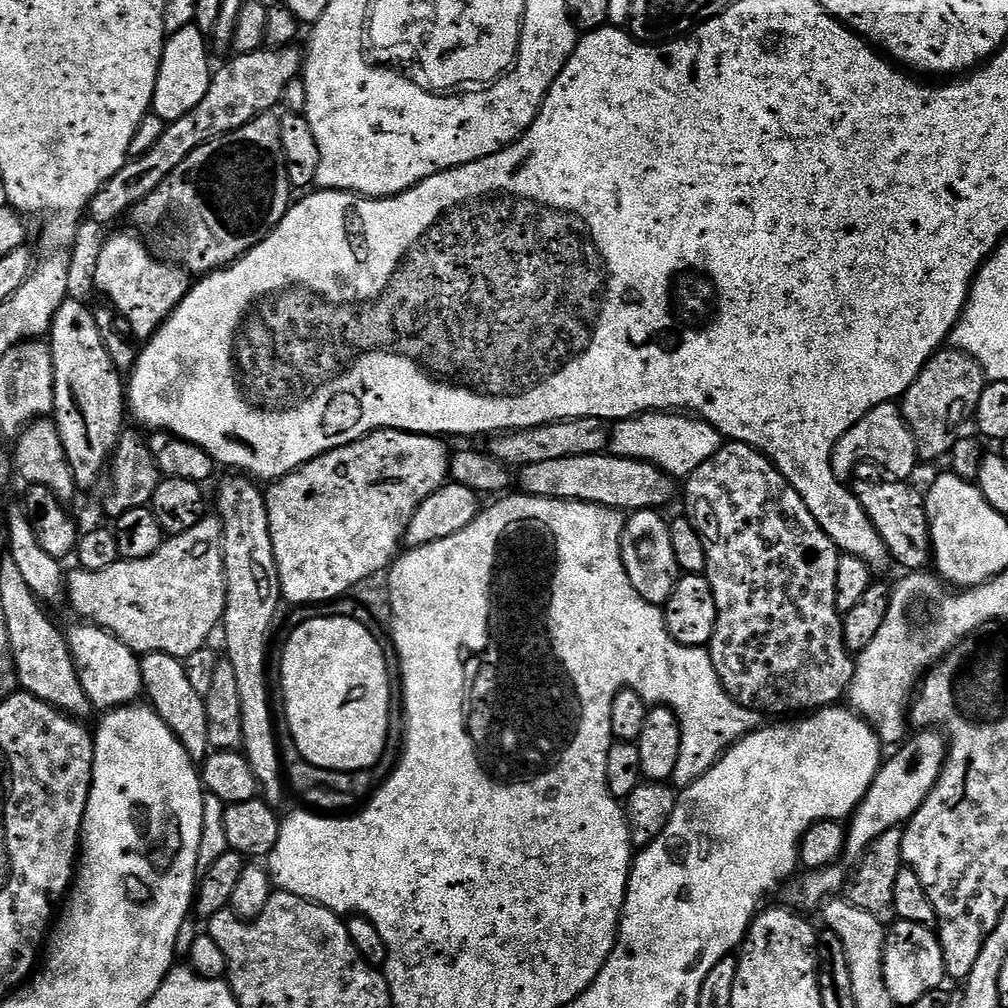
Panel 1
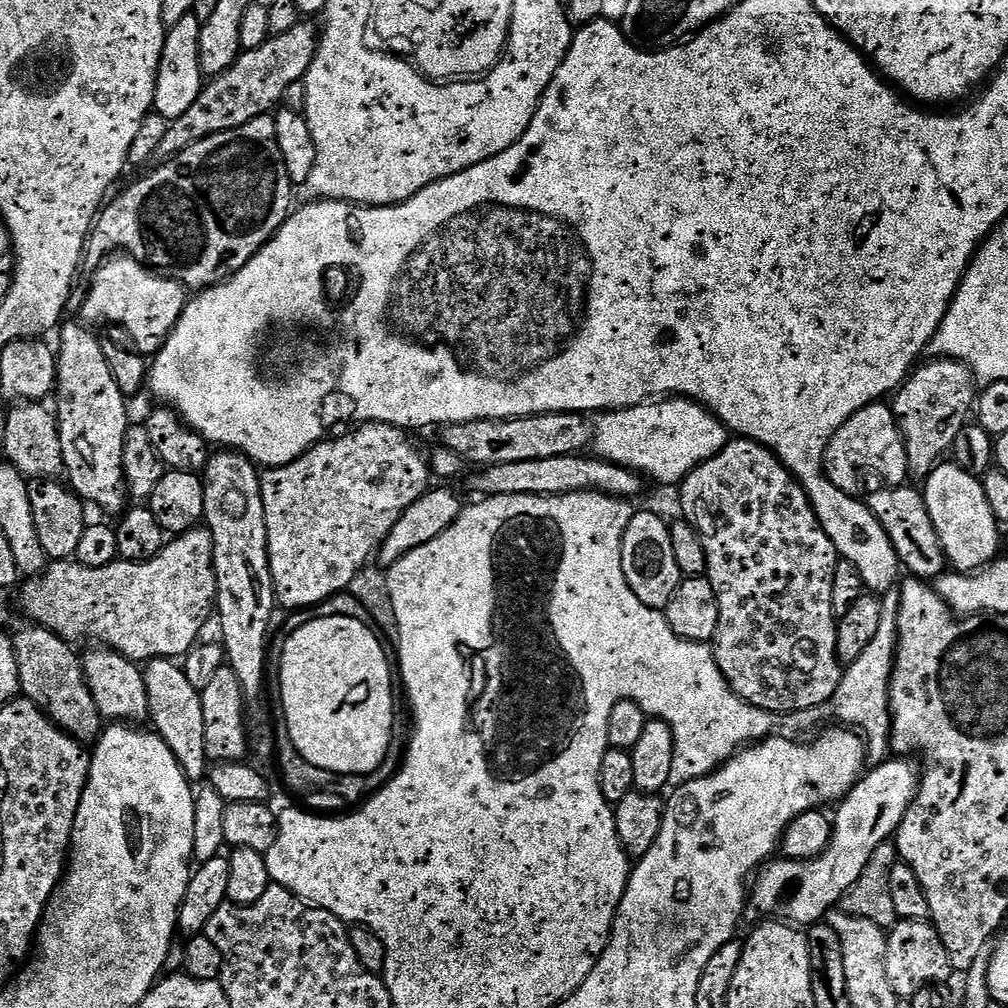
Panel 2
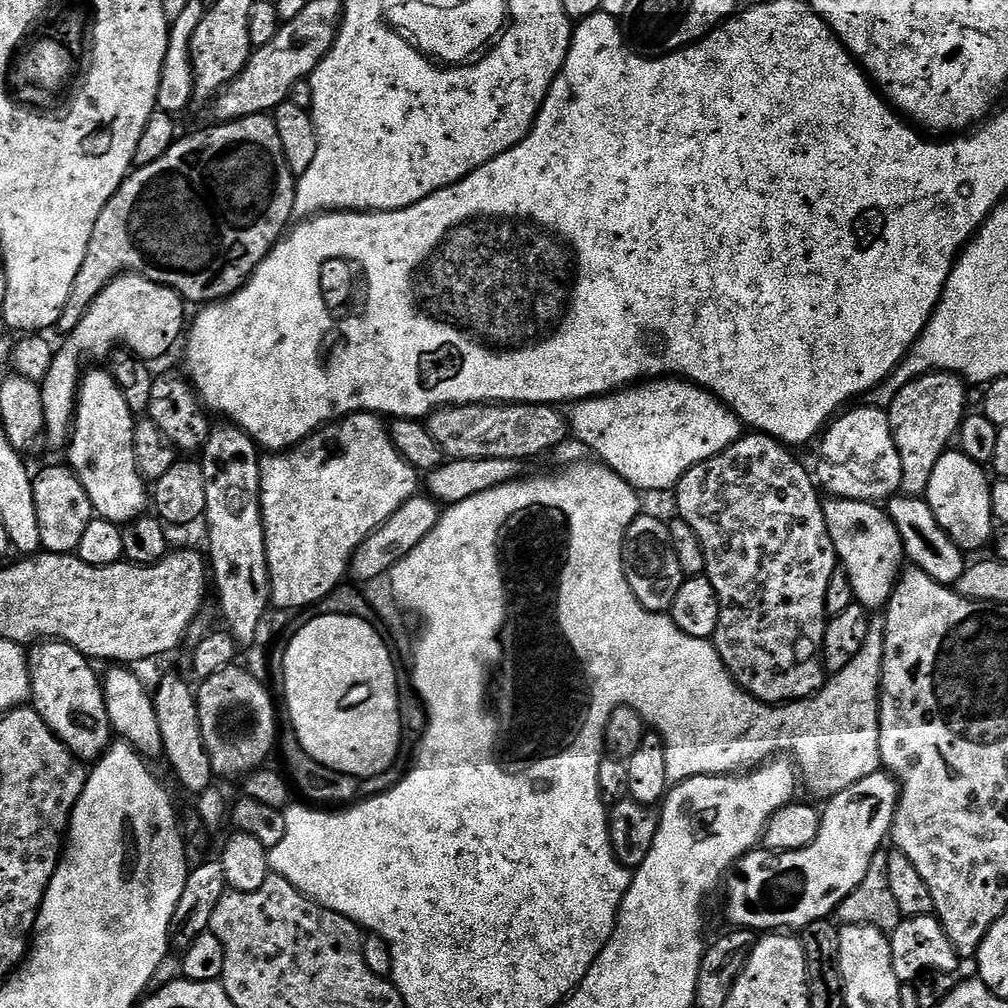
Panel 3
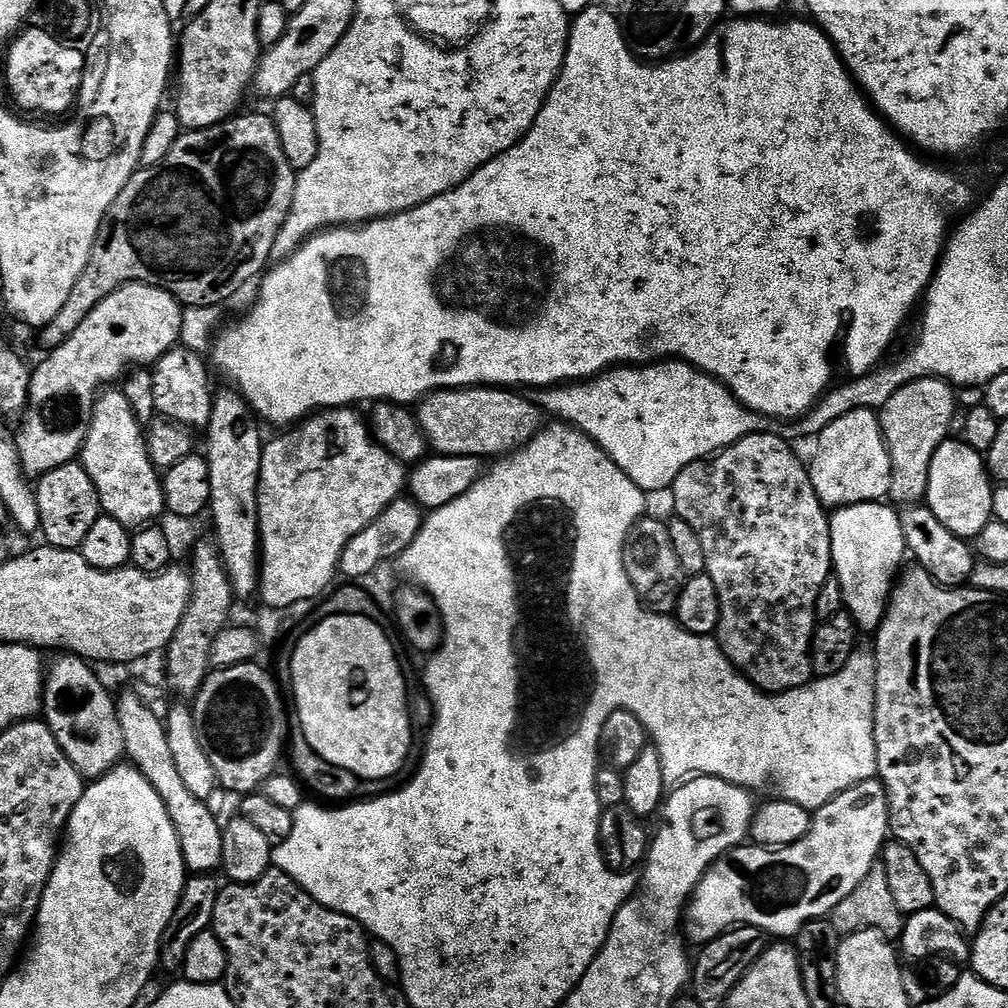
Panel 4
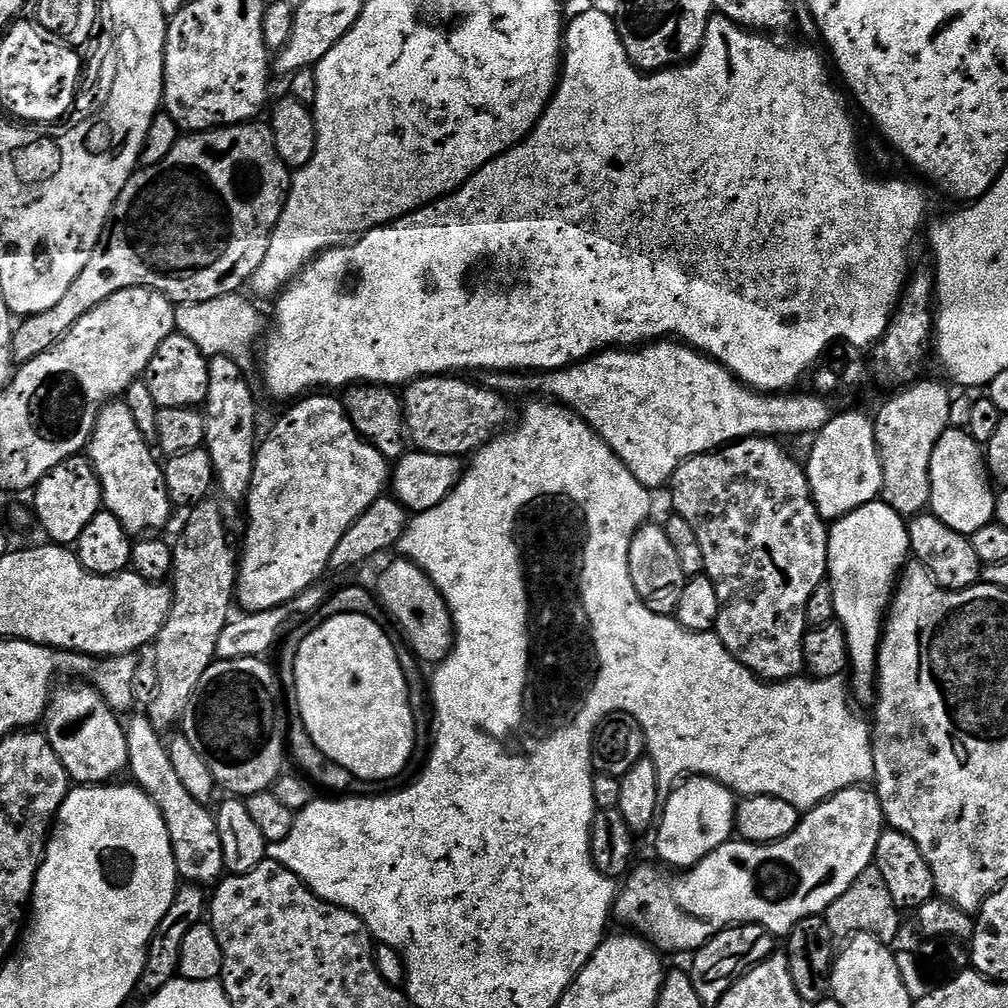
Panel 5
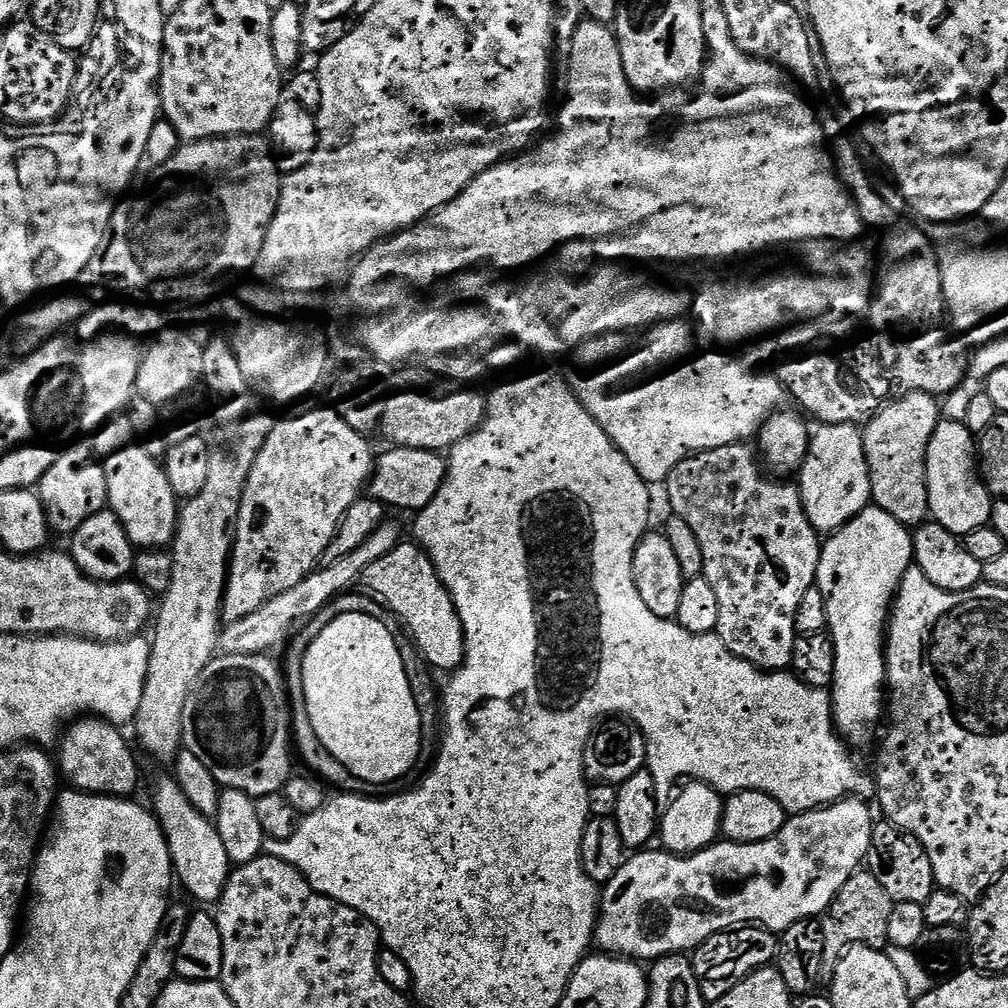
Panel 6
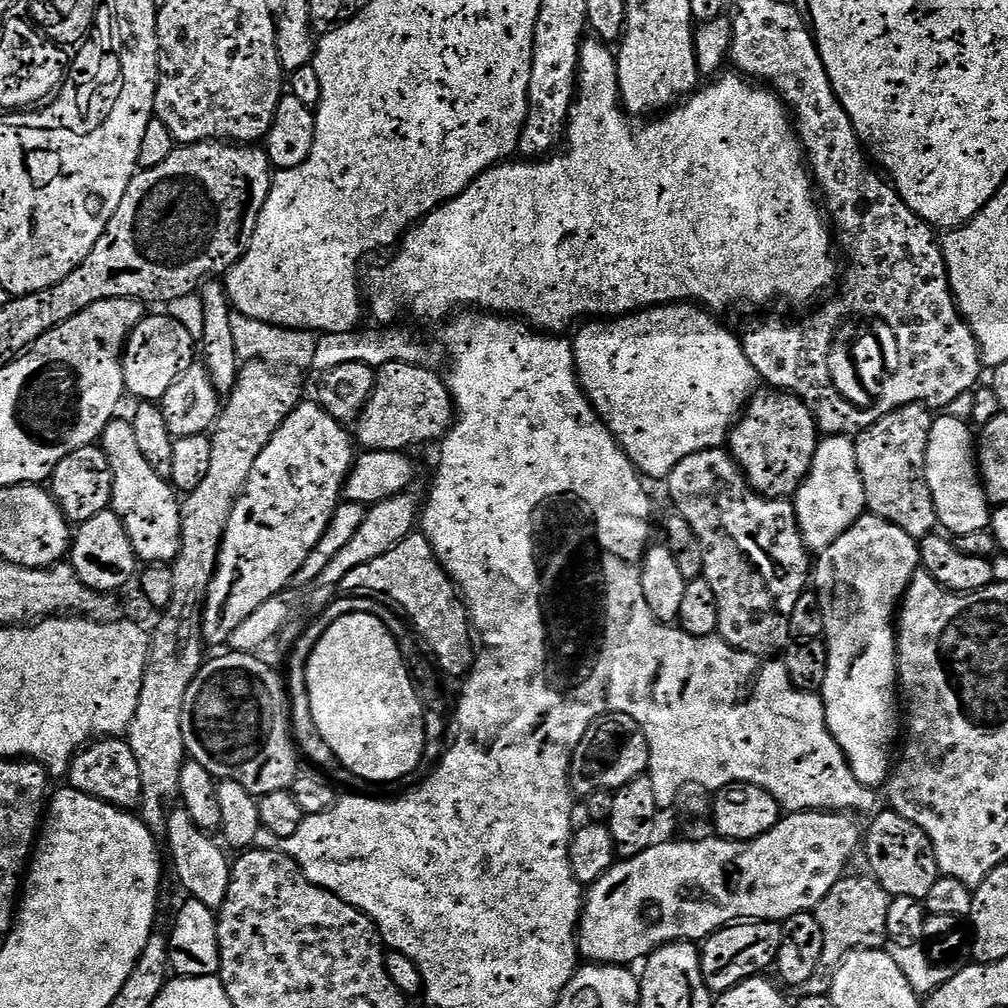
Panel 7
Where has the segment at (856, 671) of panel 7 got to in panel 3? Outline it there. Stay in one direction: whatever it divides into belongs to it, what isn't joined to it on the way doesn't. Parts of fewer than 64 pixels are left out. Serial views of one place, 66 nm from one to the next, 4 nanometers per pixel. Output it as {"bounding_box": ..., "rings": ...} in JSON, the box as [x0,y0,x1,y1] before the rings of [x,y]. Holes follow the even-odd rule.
{"bounding_box":[823,498,906,610],"rings":[[[828,498],[823,501],[823,505],[826,526],[836,547],[838,564],[850,578],[855,603],[869,610],[883,609],[892,591],[896,589],[897,579],[906,560],[894,522],[883,507],[872,502]]]}

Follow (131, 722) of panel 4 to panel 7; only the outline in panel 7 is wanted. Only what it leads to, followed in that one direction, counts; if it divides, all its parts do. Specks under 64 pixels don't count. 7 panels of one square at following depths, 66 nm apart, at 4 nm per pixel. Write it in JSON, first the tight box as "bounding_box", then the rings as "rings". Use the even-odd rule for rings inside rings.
{"bounding_box":[166,806,232,910],"rings":[[[176,806],[169,811],[166,841],[172,851],[172,864],[176,867],[176,876],[182,887],[188,891],[187,895],[202,902],[202,906],[219,910],[222,902],[226,902],[226,890],[230,890],[230,874],[232,866],[230,856],[219,843],[215,844],[213,837],[202,831],[190,818],[183,806]]]}

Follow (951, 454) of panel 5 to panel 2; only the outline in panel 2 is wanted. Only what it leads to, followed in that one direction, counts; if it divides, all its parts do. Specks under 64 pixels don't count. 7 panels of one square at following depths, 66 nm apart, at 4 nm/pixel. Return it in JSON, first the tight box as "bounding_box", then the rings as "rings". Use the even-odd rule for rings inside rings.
{"bounding_box":[922,462,1002,572],"rings":[[[941,462],[923,481],[922,491],[930,510],[930,522],[934,522],[934,530],[938,530],[944,556],[955,571],[976,572],[1001,555],[1002,528],[994,510],[990,510],[990,502],[986,502],[986,490],[979,475],[960,468],[955,462]]]}

